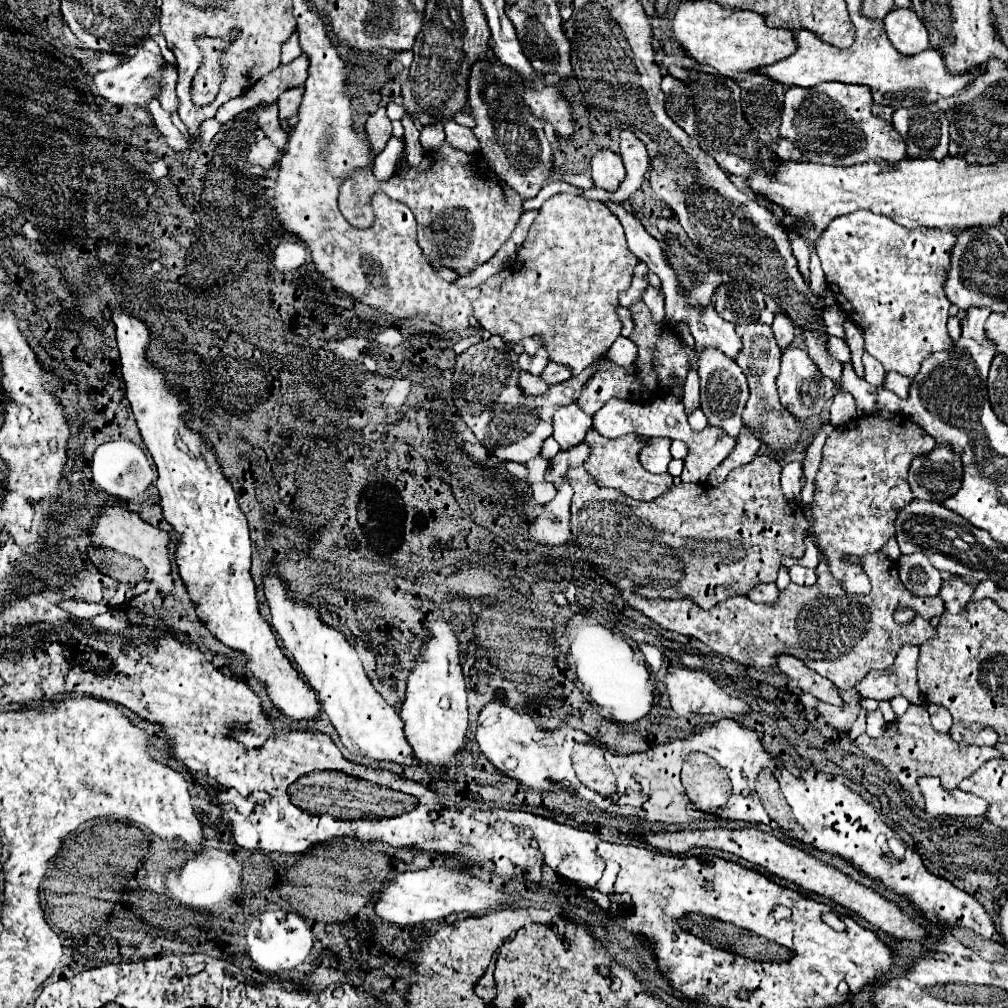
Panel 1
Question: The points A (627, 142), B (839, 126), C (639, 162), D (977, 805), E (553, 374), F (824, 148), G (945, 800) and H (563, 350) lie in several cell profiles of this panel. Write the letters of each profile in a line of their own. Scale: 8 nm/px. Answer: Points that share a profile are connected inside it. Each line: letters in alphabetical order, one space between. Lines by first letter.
A C
B F
D G
E
H

